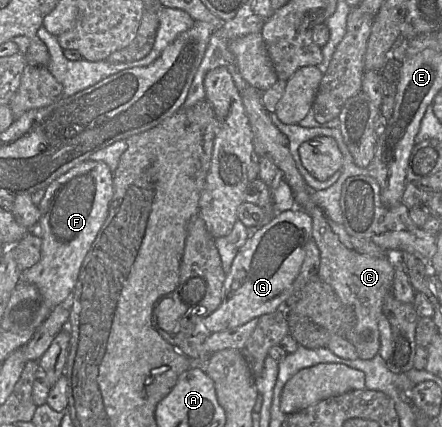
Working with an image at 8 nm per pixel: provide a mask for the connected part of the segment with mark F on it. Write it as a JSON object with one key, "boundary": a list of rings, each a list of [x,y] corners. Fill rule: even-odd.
{"boundary":[[[86,160],[54,180],[41,199],[36,226],[42,239],[41,259],[20,274],[20,281],[35,285],[53,308],[73,292],[83,261],[103,226],[113,197],[113,171],[101,161]]]}

